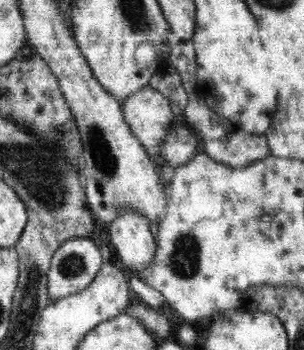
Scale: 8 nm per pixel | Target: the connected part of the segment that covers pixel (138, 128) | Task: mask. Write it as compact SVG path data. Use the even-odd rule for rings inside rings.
M149 85L144 87L142 91L130 95L128 99L124 99L122 103L123 114L126 120L126 123L130 126L132 133L136 136L136 139L144 146L146 153L154 159L154 163L159 167L160 178L164 180L166 187L171 183L171 173L172 170L169 170L168 165L166 165L166 160L160 156L160 145L166 137L166 133L170 131L172 127L172 121L175 114L171 110L170 100L163 94L152 89Z

